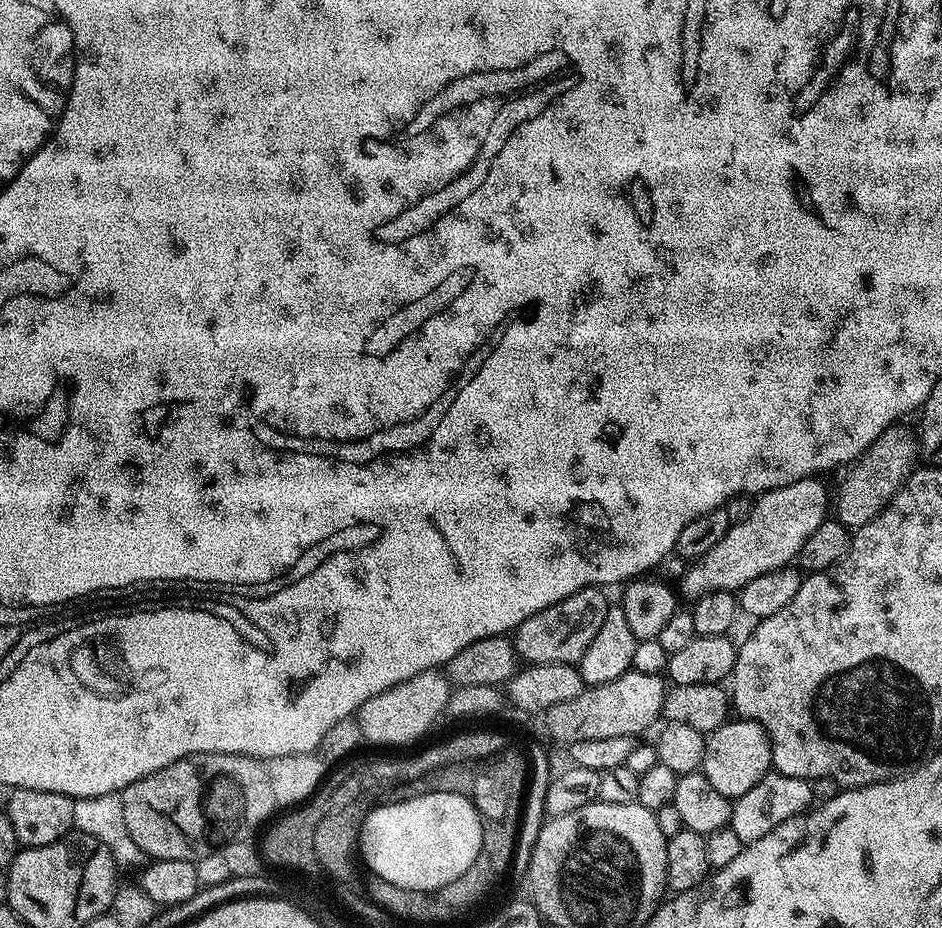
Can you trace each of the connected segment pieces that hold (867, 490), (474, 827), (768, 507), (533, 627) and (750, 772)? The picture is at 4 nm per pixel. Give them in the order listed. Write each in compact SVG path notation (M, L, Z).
M904 426L887 428L866 451L847 469L848 477L840 484L840 493L834 496L834 516L845 528L855 530L866 526L879 512L884 511L889 500L908 480L908 476L917 467L918 440Z
M431 792L393 801L393 804L377 803L366 816L360 832L359 853L363 863L365 860L383 883L415 892L436 892L470 870L474 858L478 858L484 846L484 821L467 796L459 792Z
M820 478L799 480L790 482L790 486L782 486L757 495L750 510L750 518L746 518L746 522L733 524L726 538L722 538L722 542L718 542L714 550L701 556L689 567L682 581L689 601L694 602L707 592L739 593L740 588L746 586L746 582L754 582L754 578L762 578L762 574L778 572L781 568L789 567L799 557L802 546L806 546L806 538L810 538L810 534L814 534L814 530L818 530L818 526L822 526L822 522L829 519L830 492L828 496L828 488L822 481Z
M600 586L583 588L570 594L570 598L562 598L562 602L554 602L554 606L546 606L546 610L538 610L538 614L526 618L526 622L514 630L517 655L529 665L579 665L582 654L586 654L586 646L594 642L598 630L602 630L602 622L606 622L610 601L604 592L607 591Z
M732 718L718 730L707 733L702 771L706 778L710 778L710 786L714 786L718 794L729 798L746 794L750 786L758 786L758 782L771 768L772 743L768 741L764 727L755 720Z

